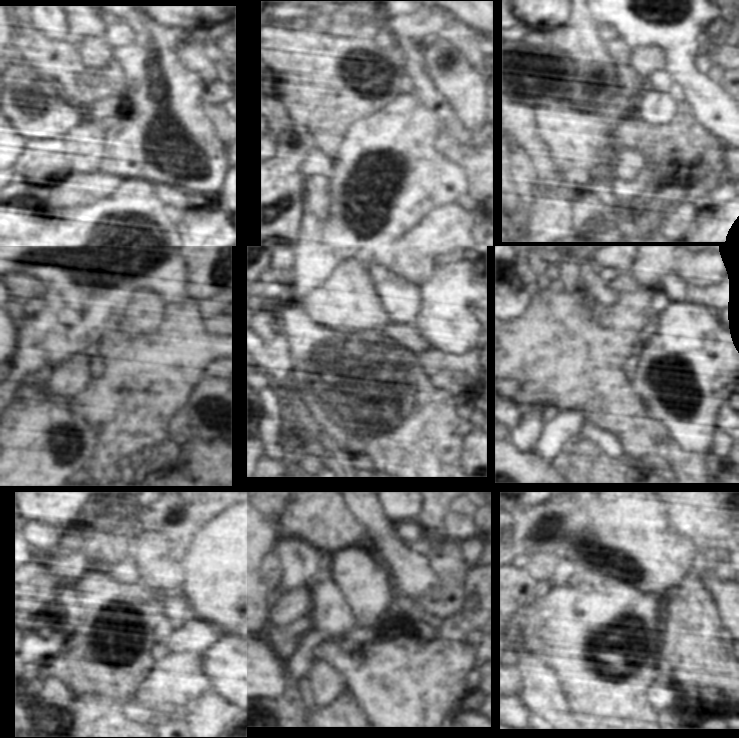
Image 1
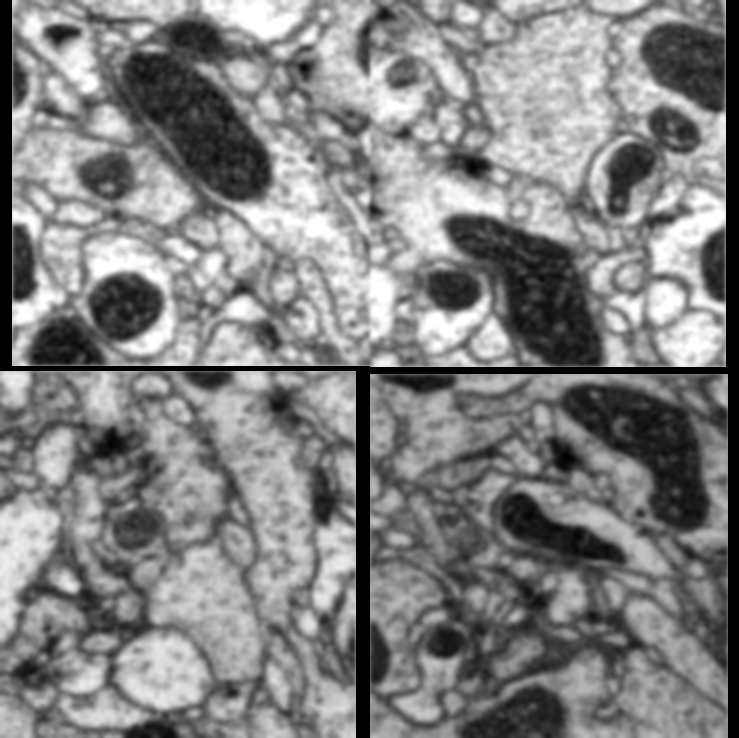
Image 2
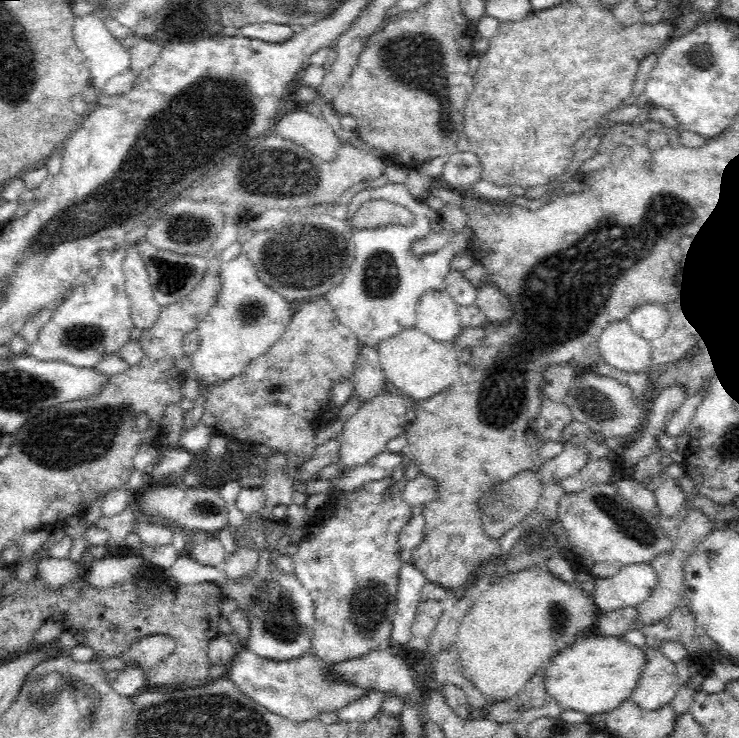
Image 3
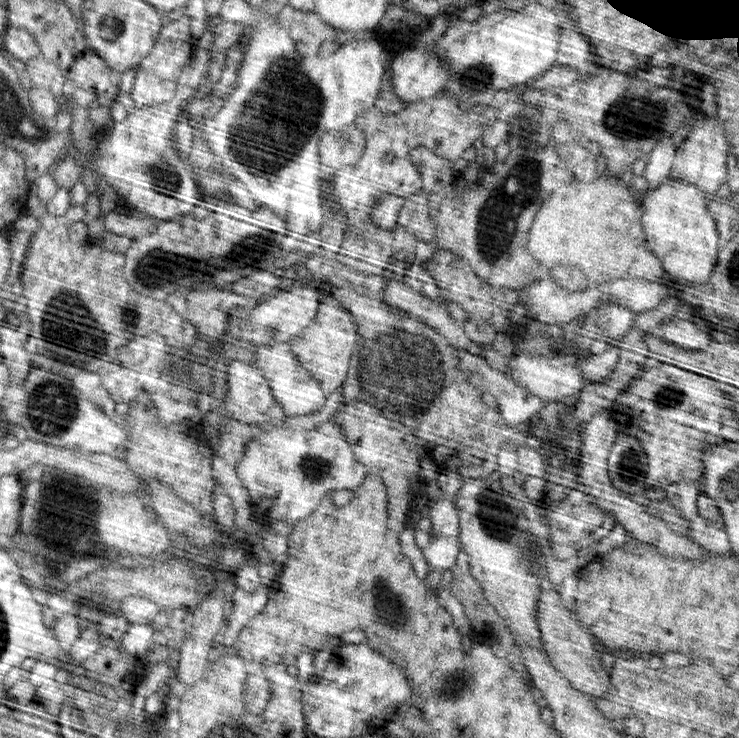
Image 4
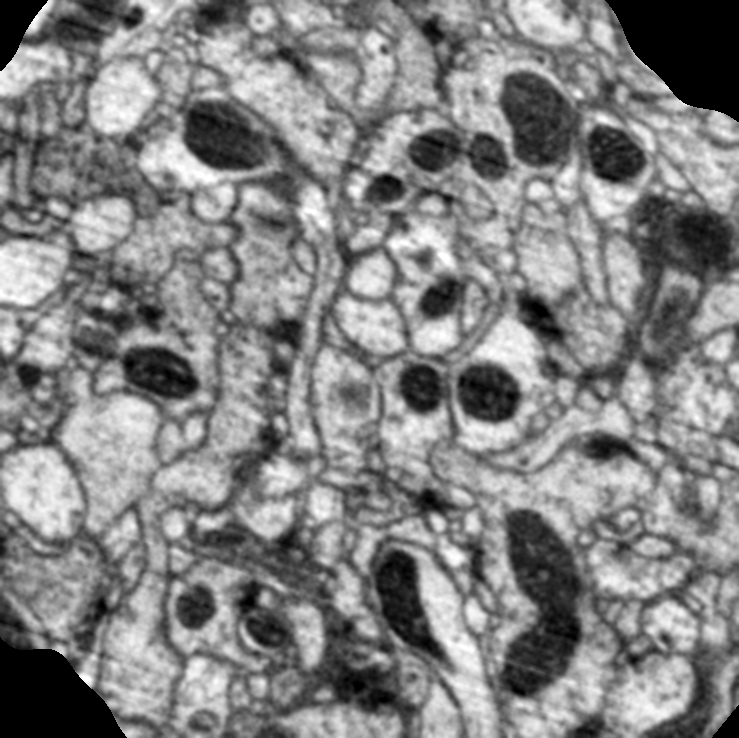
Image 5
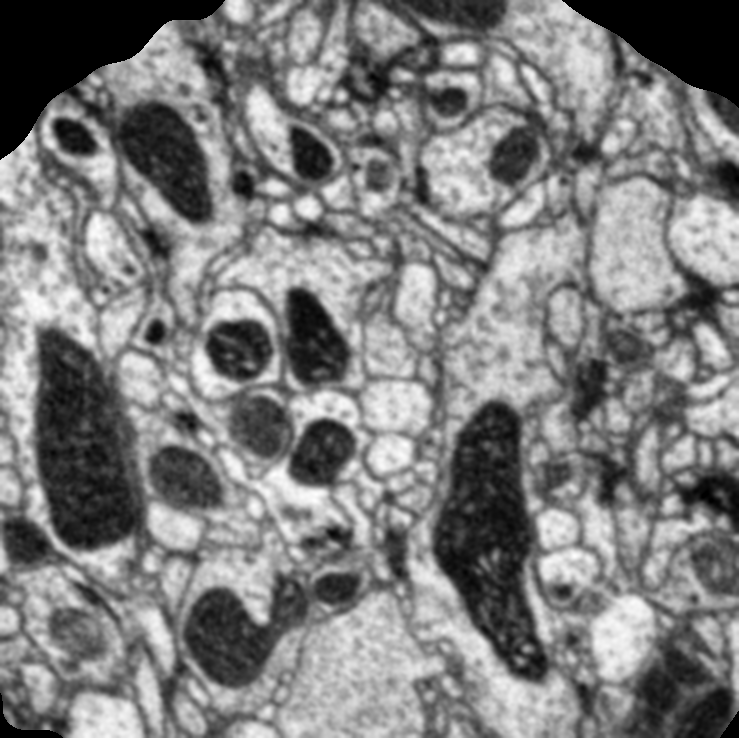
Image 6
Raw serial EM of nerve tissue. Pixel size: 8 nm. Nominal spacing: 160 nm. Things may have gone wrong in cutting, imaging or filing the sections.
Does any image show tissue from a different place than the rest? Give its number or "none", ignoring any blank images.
none

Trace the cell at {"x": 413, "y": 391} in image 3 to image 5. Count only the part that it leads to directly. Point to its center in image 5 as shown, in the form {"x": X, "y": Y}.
{"x": 377, "y": 327}

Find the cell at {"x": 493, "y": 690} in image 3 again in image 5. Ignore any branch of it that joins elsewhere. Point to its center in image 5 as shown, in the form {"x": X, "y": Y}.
{"x": 111, "y": 442}

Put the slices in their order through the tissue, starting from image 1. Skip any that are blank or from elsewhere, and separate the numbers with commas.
1, 4, 5, 2, 6, 3

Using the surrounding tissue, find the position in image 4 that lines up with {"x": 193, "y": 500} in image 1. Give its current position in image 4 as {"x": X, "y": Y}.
{"x": 511, "y": 186}

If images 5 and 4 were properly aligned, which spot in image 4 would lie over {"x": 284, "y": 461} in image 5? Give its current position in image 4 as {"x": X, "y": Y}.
{"x": 494, "y": 367}

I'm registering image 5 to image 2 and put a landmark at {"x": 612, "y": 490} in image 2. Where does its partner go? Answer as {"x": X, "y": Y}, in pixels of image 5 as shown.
{"x": 492, "y": 620}

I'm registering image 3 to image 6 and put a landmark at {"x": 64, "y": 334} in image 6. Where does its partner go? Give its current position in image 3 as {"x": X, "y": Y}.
{"x": 98, "y": 223}

